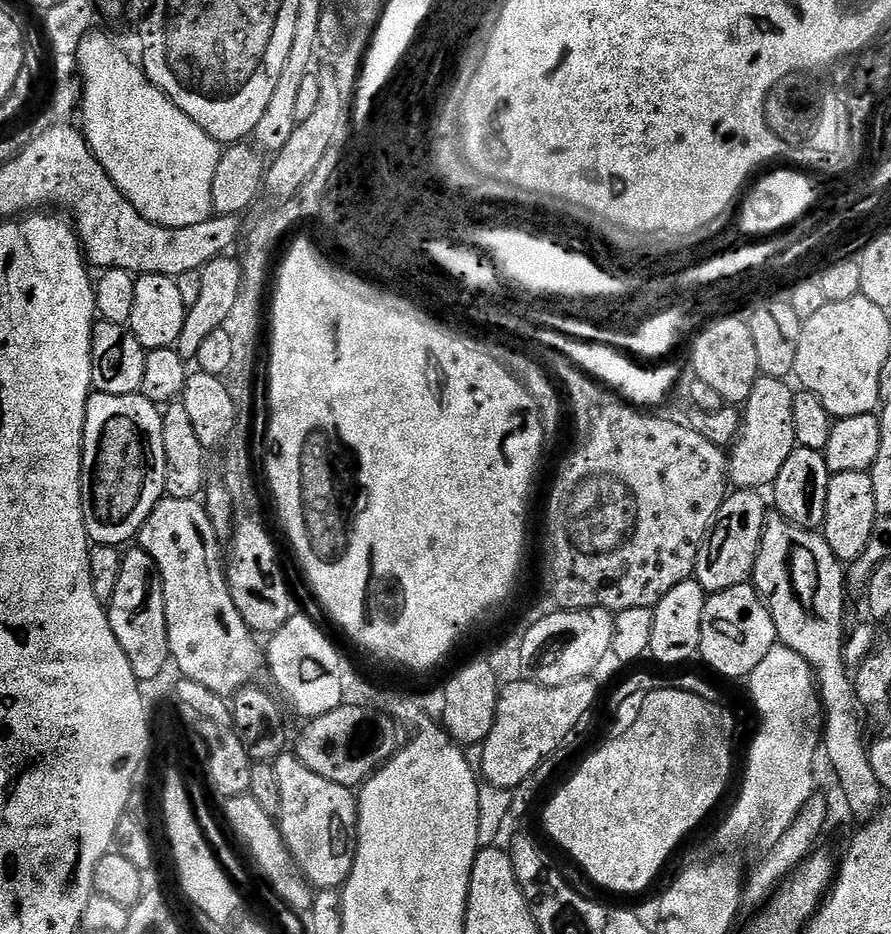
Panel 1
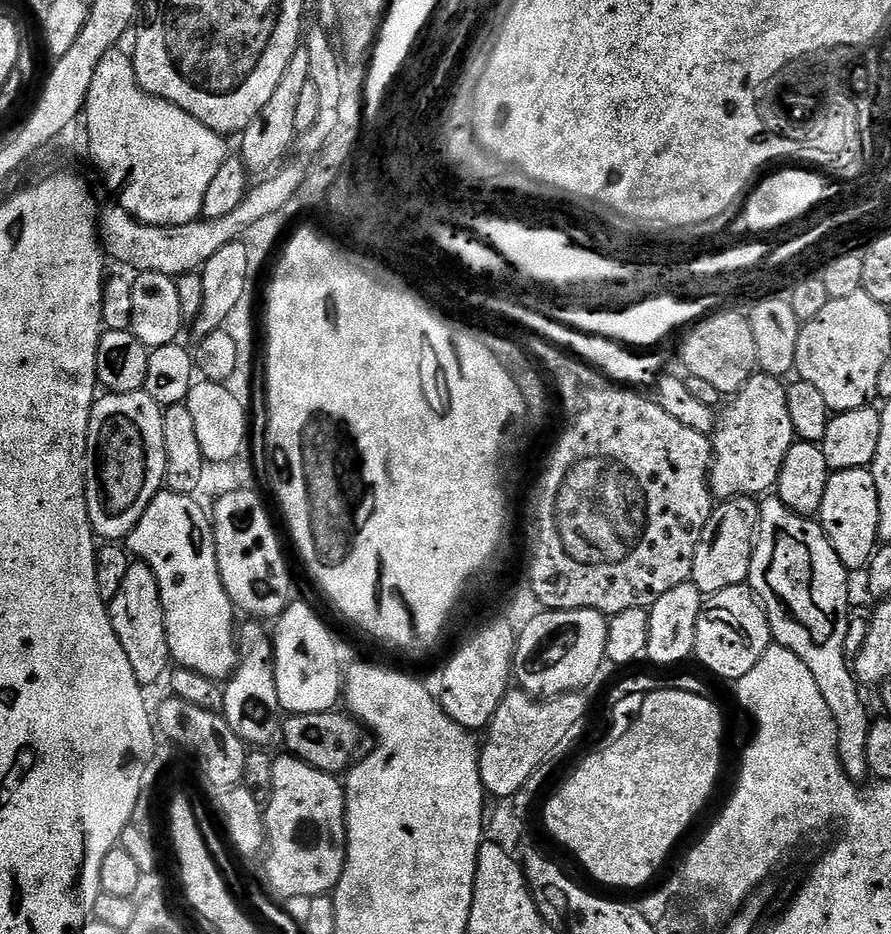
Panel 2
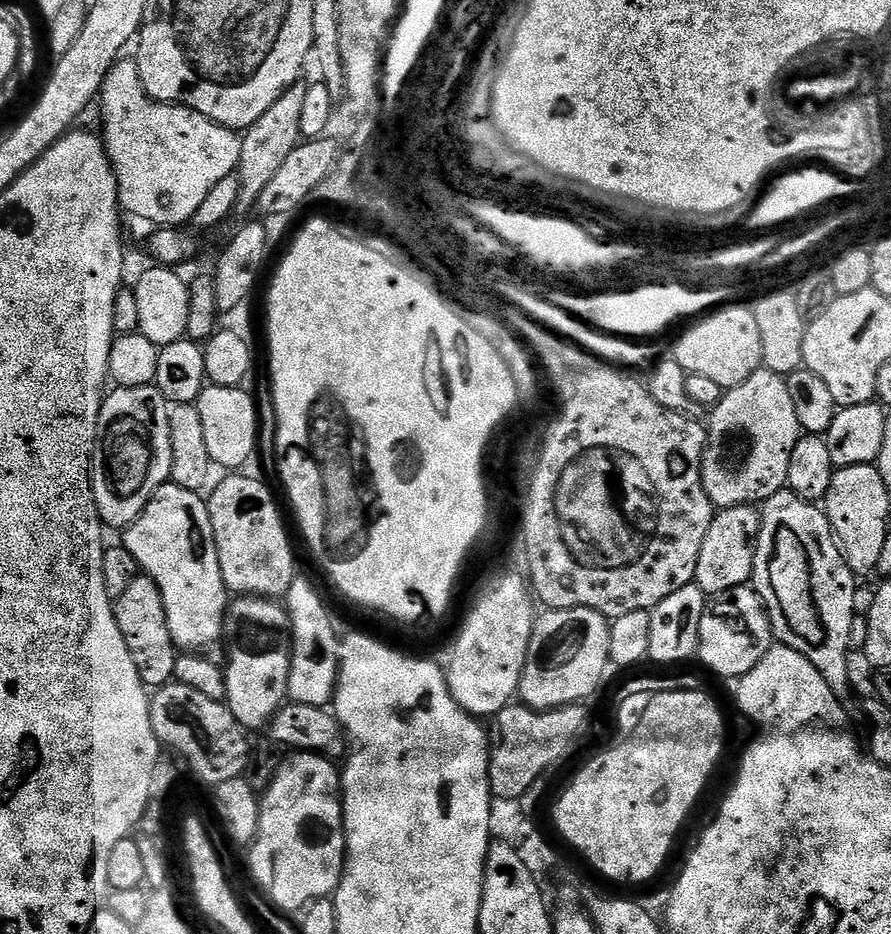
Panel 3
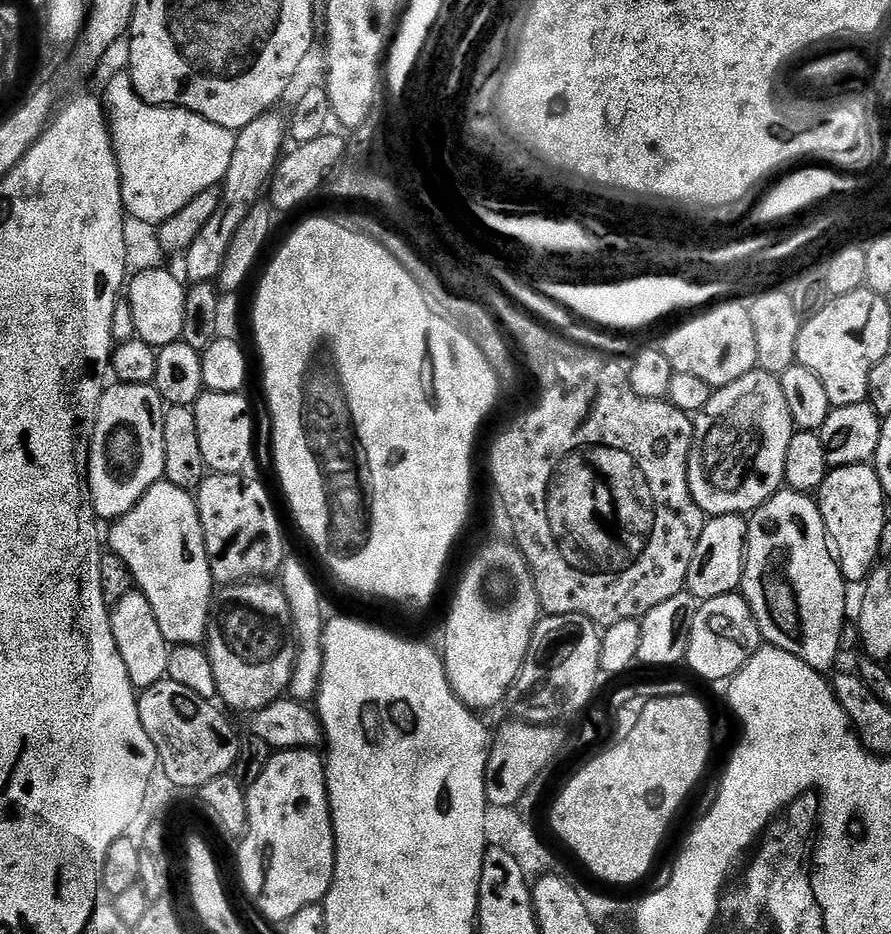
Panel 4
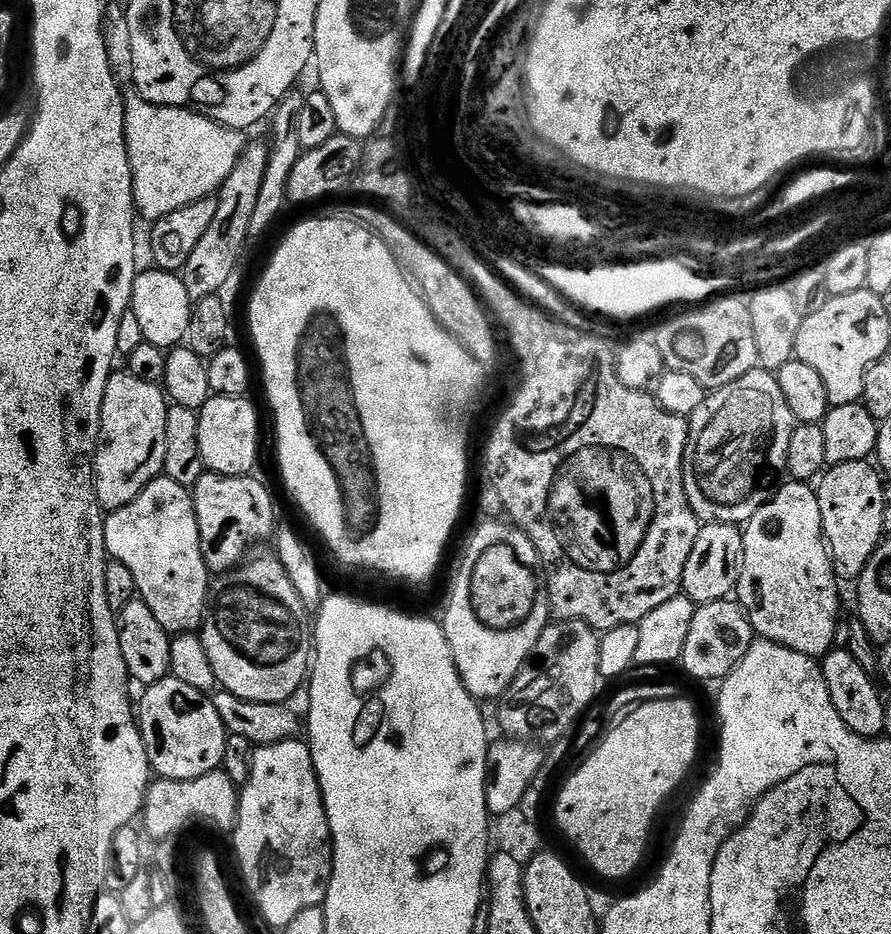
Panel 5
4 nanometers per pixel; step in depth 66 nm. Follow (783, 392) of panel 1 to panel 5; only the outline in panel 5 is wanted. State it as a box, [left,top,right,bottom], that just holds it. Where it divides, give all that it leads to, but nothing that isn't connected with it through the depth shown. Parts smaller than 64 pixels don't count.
[684,366,797,526]

